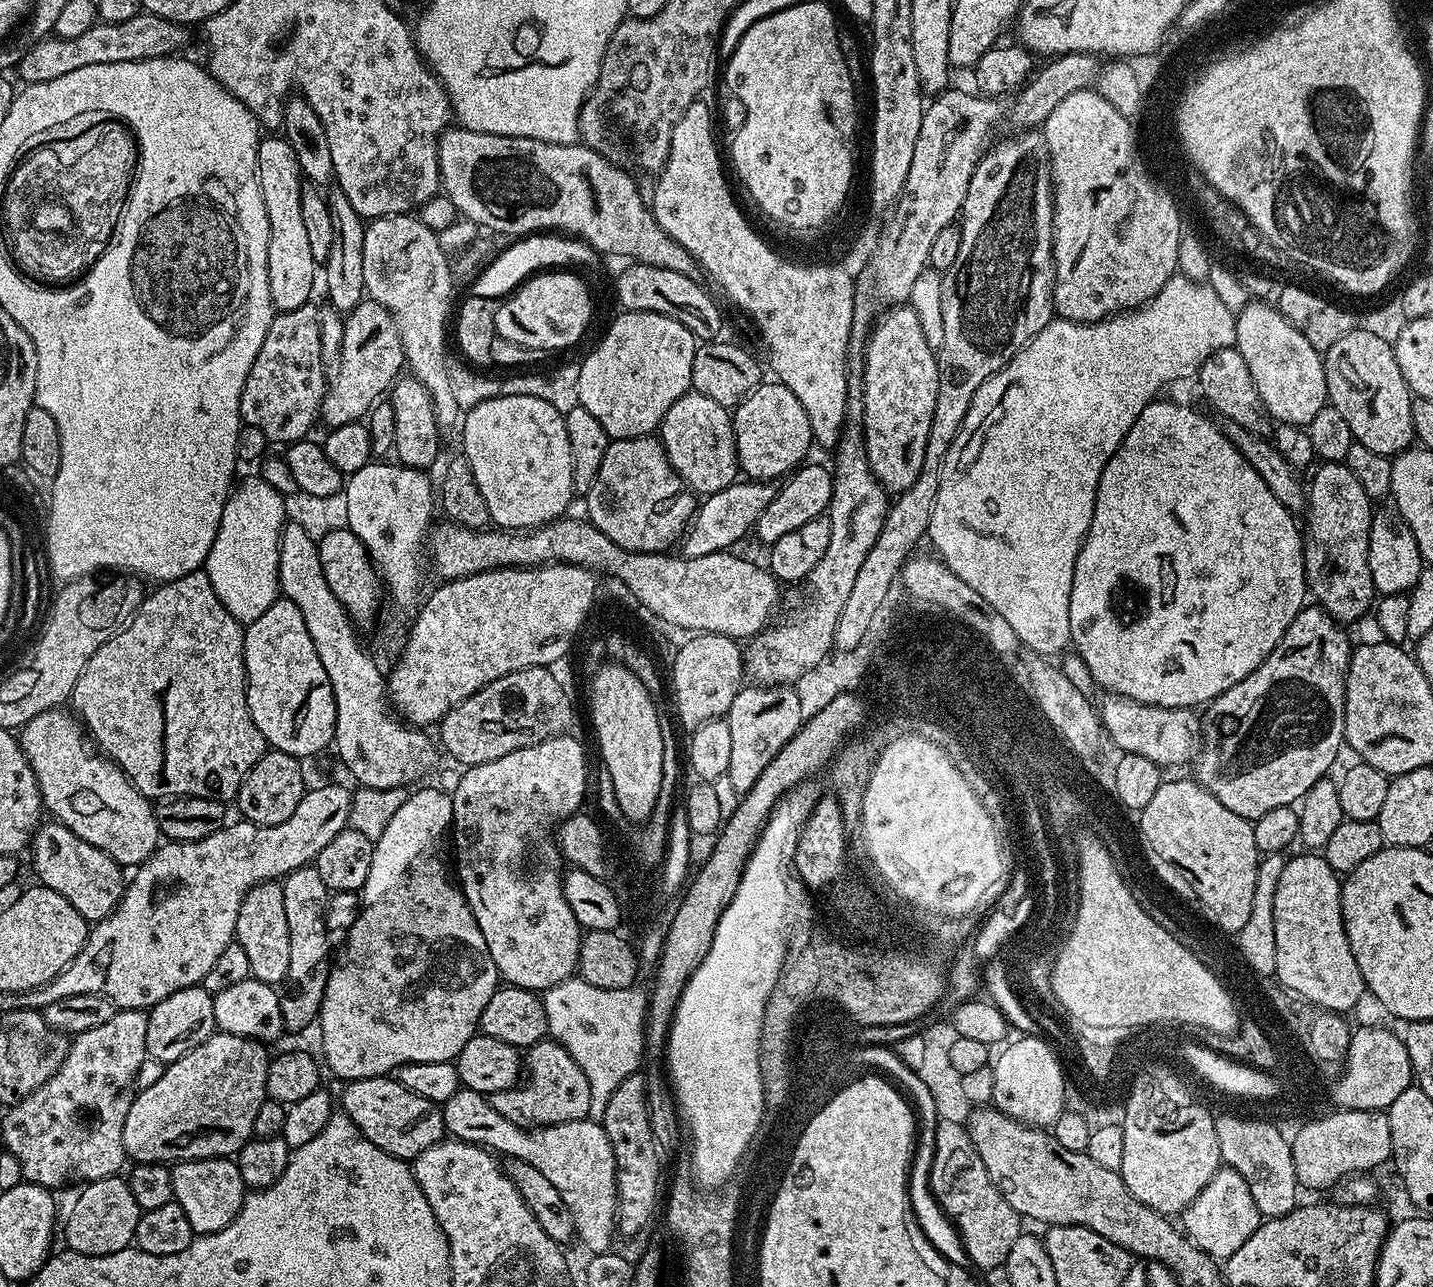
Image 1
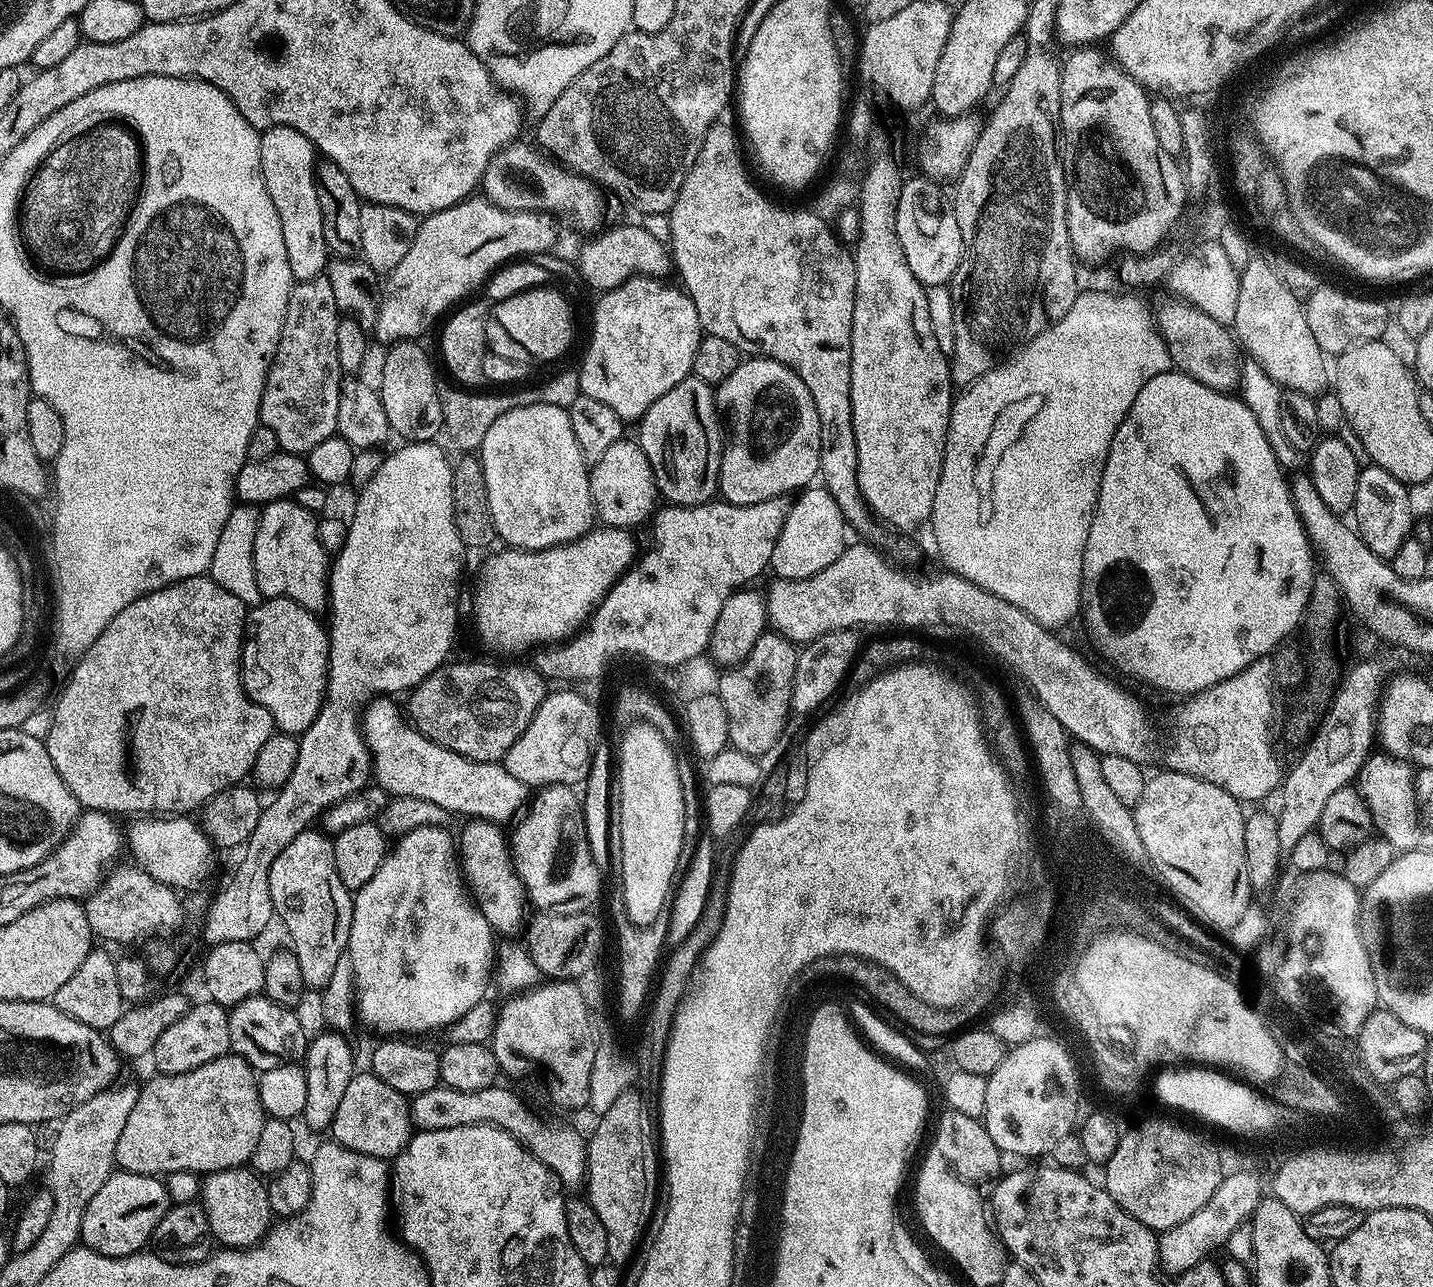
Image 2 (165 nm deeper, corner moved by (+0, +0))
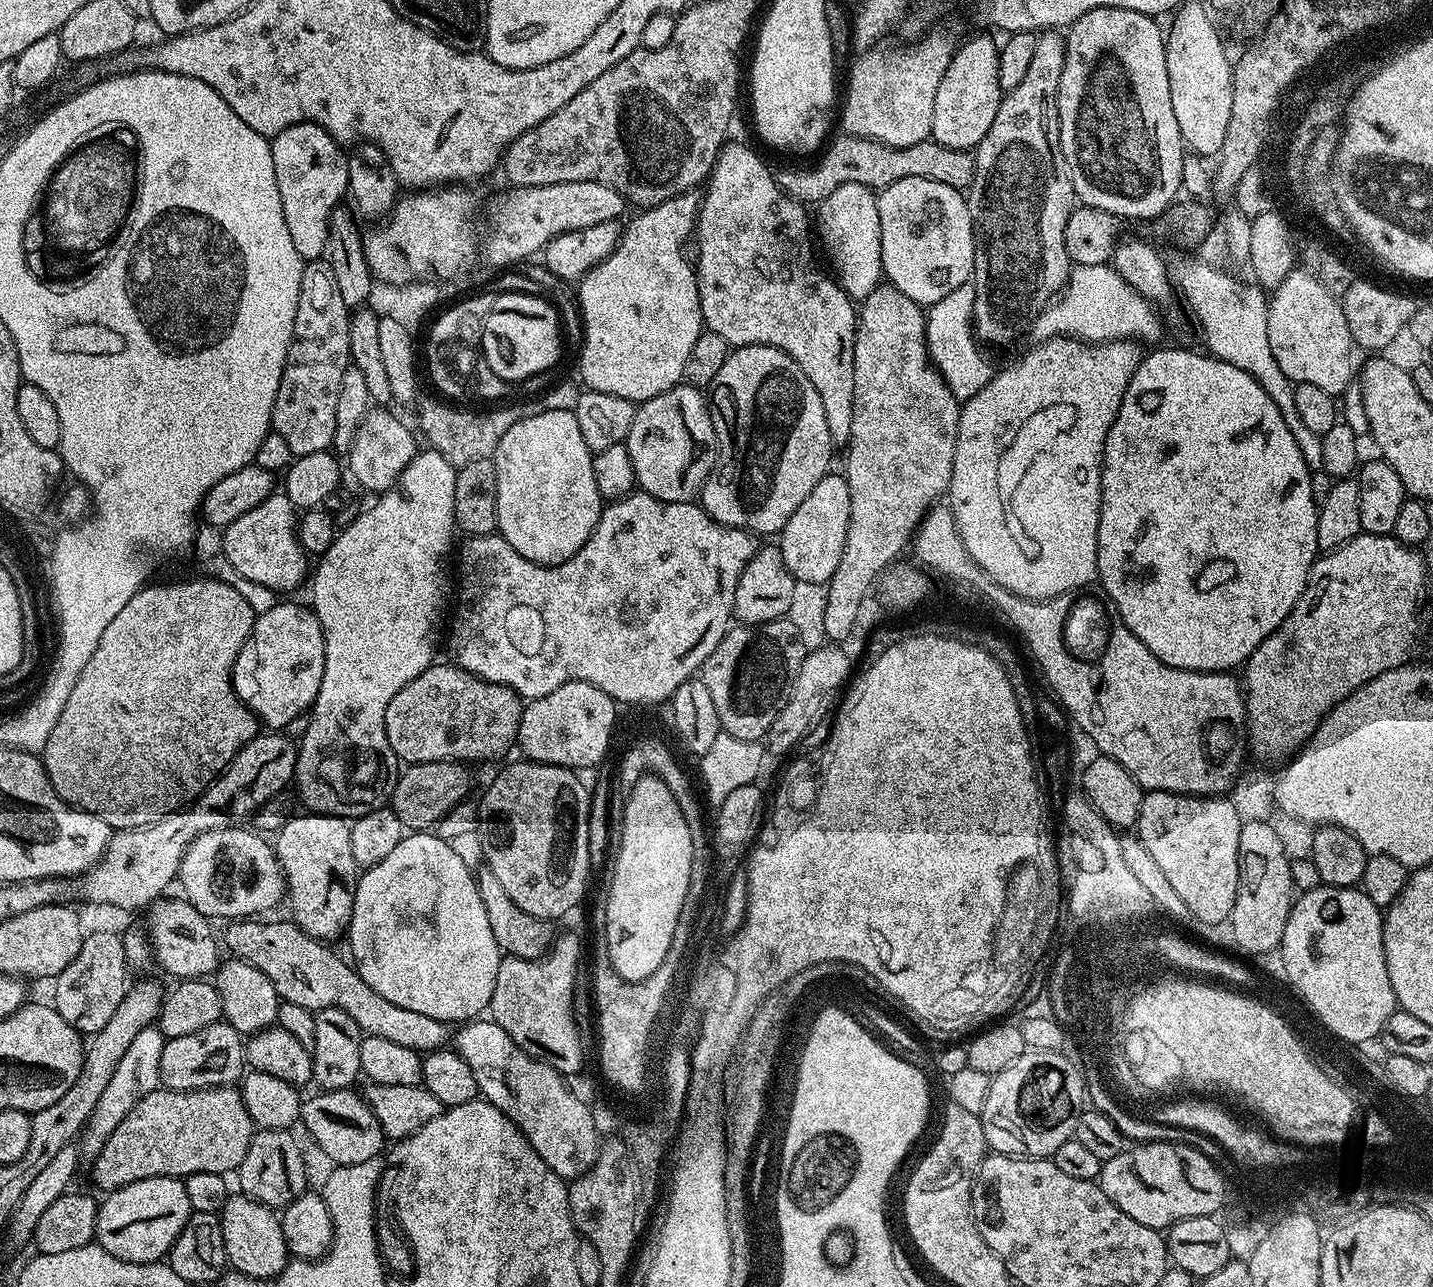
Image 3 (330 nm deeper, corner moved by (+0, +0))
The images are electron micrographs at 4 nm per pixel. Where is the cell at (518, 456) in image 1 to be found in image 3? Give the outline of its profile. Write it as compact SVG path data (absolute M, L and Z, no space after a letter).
M546 410L530 418L522 418L502 434L494 463L498 478L499 535L504 537L522 558L535 564L554 565L566 562L590 538L602 511L602 497L594 482L593 452L582 439L575 411Z

